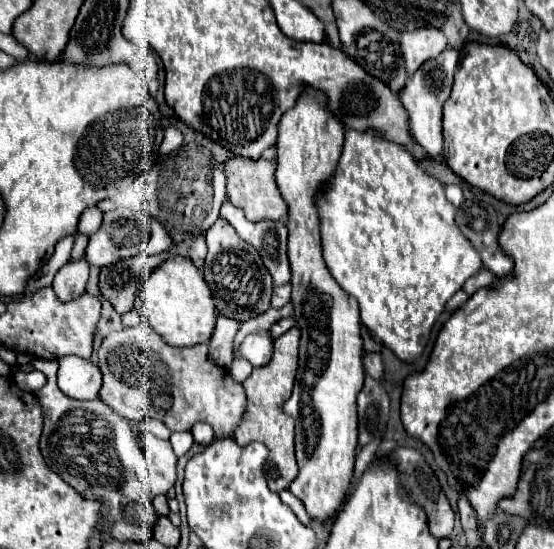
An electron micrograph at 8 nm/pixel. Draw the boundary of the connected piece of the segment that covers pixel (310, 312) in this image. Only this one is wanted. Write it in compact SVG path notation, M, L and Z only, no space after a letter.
M305 88L297 98L295 106L287 110L287 114L279 122L277 136L277 172L275 182L277 188L289 206L289 262L293 270L293 296L291 302L295 306L295 320L301 328L301 348L299 348L299 370L295 378L295 388L291 398L285 402L283 412L295 420L295 456L299 464L299 476L291 482L289 490L305 504L307 514L317 520L327 520L339 512L343 498L351 486L353 478L353 462L357 448L357 406L355 396L363 388L365 372L361 364L363 344L359 334L359 306L357 302L341 290L341 286L331 276L323 254L321 254L321 238L319 238L319 214L315 210L315 192L319 184L323 184L335 170L341 148L343 148L343 122L327 108L327 98L317 88Z

